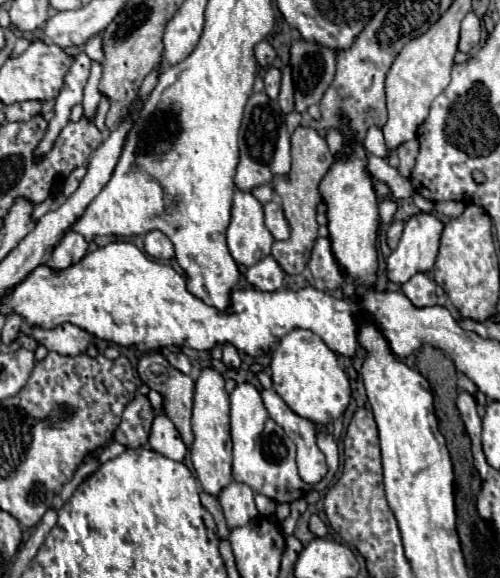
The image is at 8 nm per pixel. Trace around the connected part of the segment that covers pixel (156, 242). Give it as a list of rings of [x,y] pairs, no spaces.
[[[152,230],[144,236],[144,252],[162,262],[168,262],[174,258],[174,246],[160,230]]]

